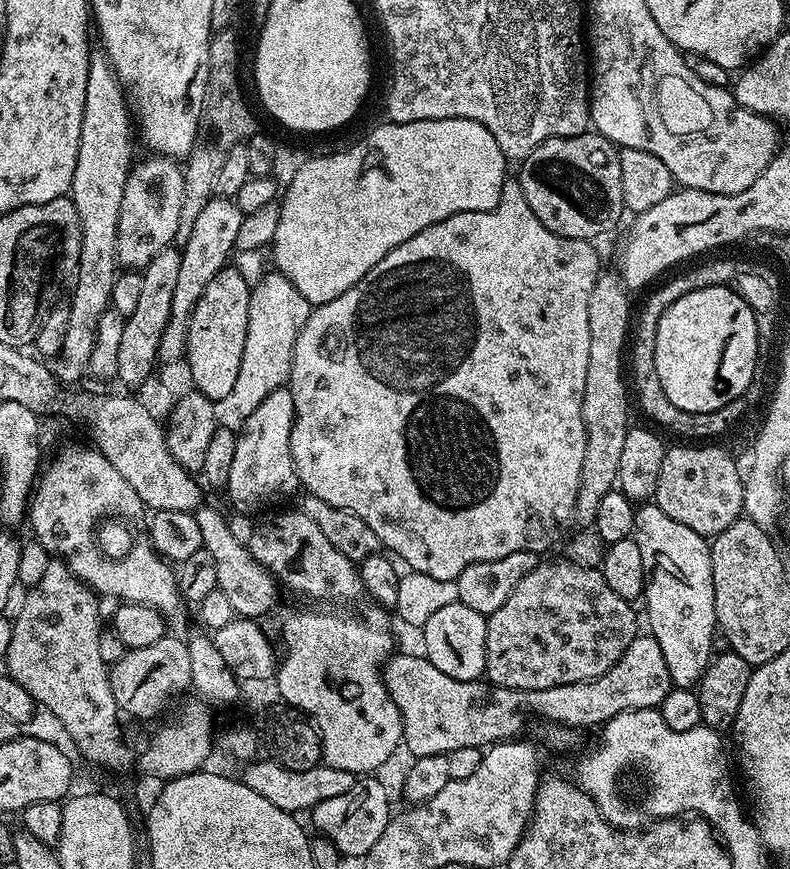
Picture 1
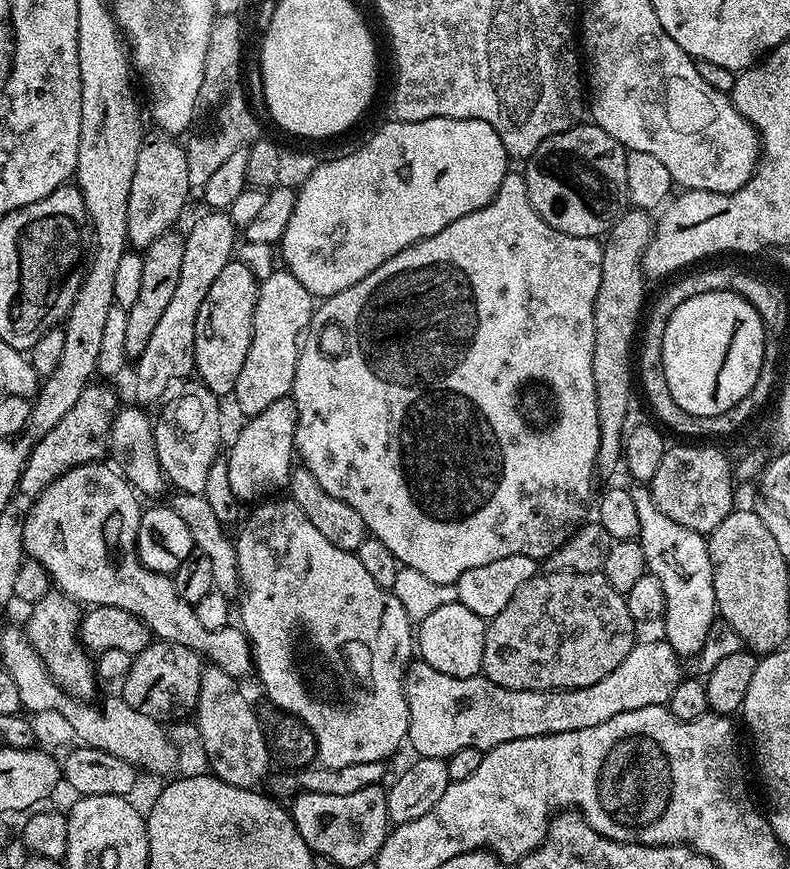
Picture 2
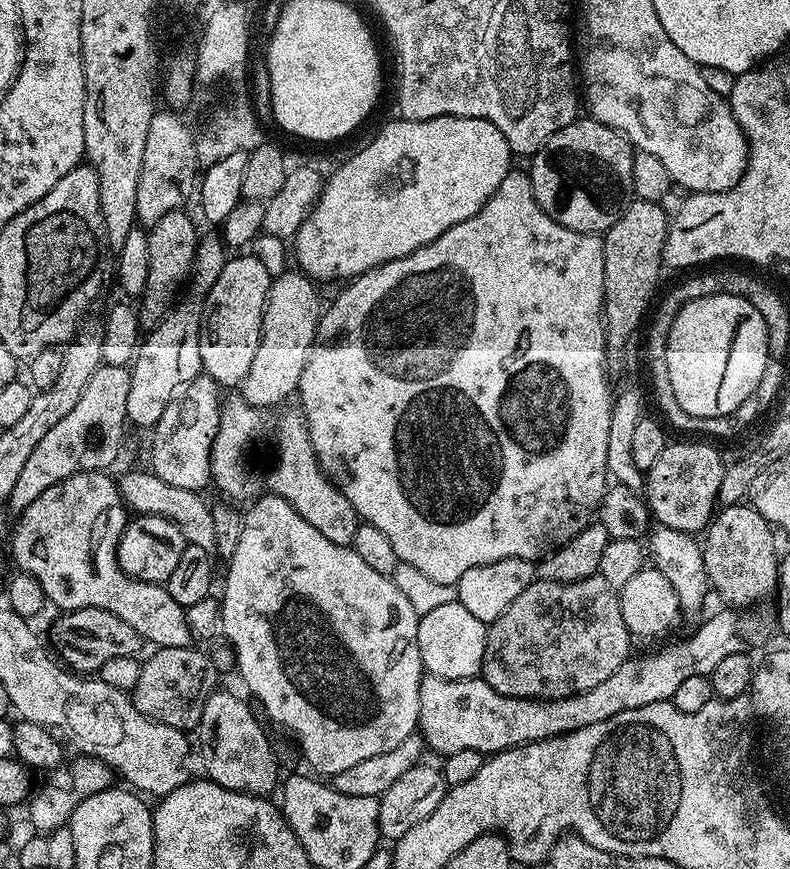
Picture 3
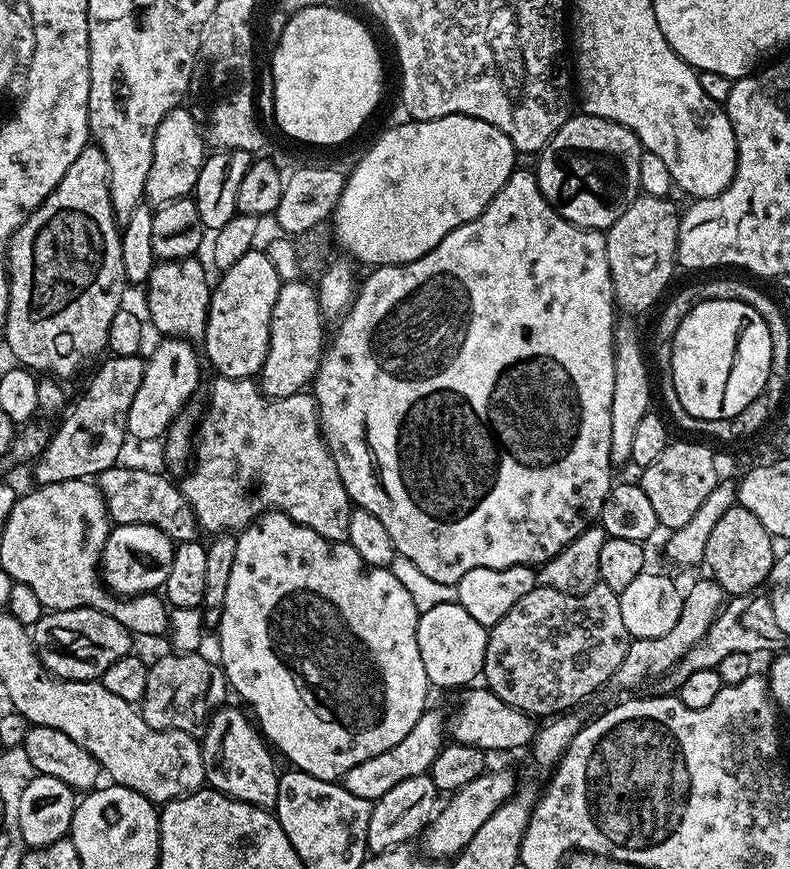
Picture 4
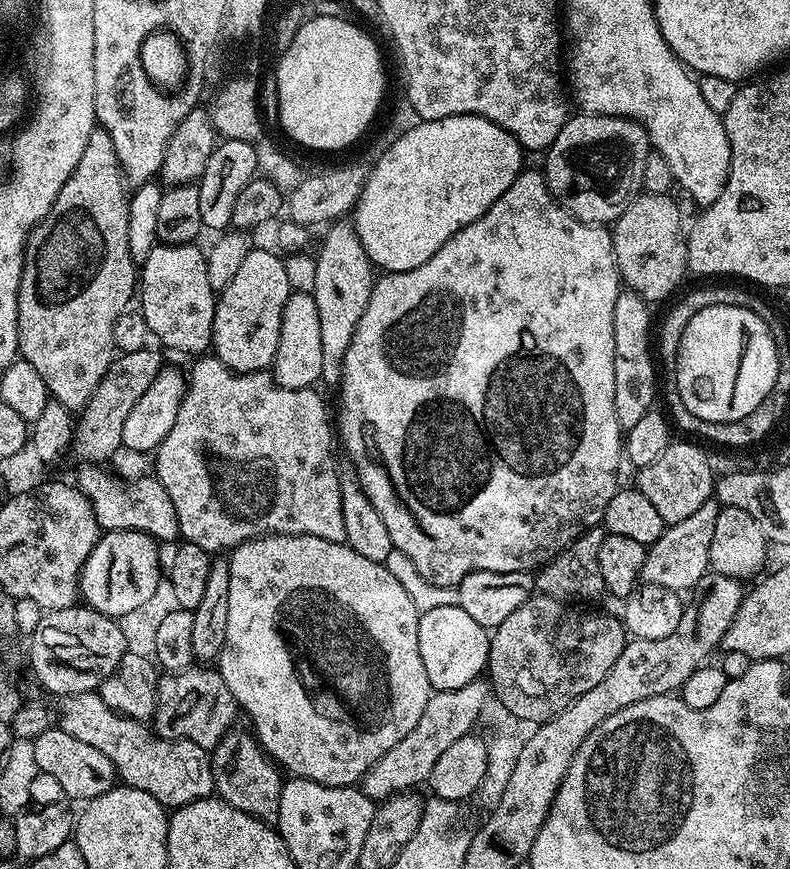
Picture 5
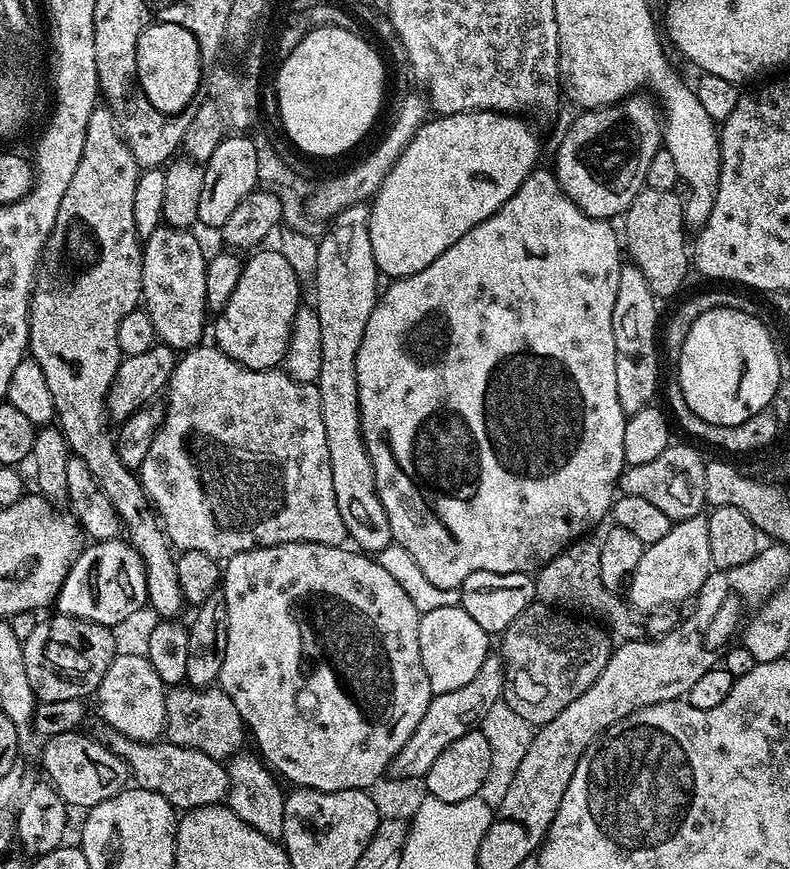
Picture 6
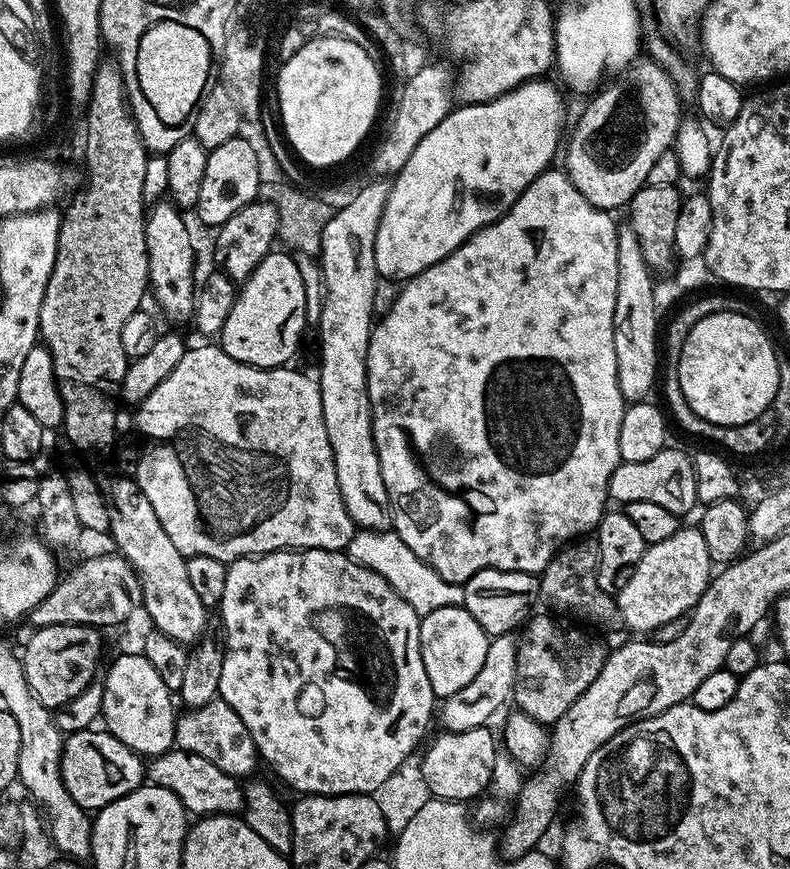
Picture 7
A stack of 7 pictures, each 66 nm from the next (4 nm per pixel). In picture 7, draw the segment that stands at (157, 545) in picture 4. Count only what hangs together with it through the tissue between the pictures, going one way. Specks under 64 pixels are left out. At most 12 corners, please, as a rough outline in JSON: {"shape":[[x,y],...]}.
{"shape":[[118,554],[57,581],[28,615],[50,625],[119,627],[143,605]]}

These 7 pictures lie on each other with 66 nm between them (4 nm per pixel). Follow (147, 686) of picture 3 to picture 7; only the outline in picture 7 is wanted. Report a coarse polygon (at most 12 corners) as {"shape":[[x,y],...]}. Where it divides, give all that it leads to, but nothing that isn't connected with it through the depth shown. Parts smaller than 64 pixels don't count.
{"shape":[[219,698],[177,715],[175,747],[251,777],[250,730]]}

